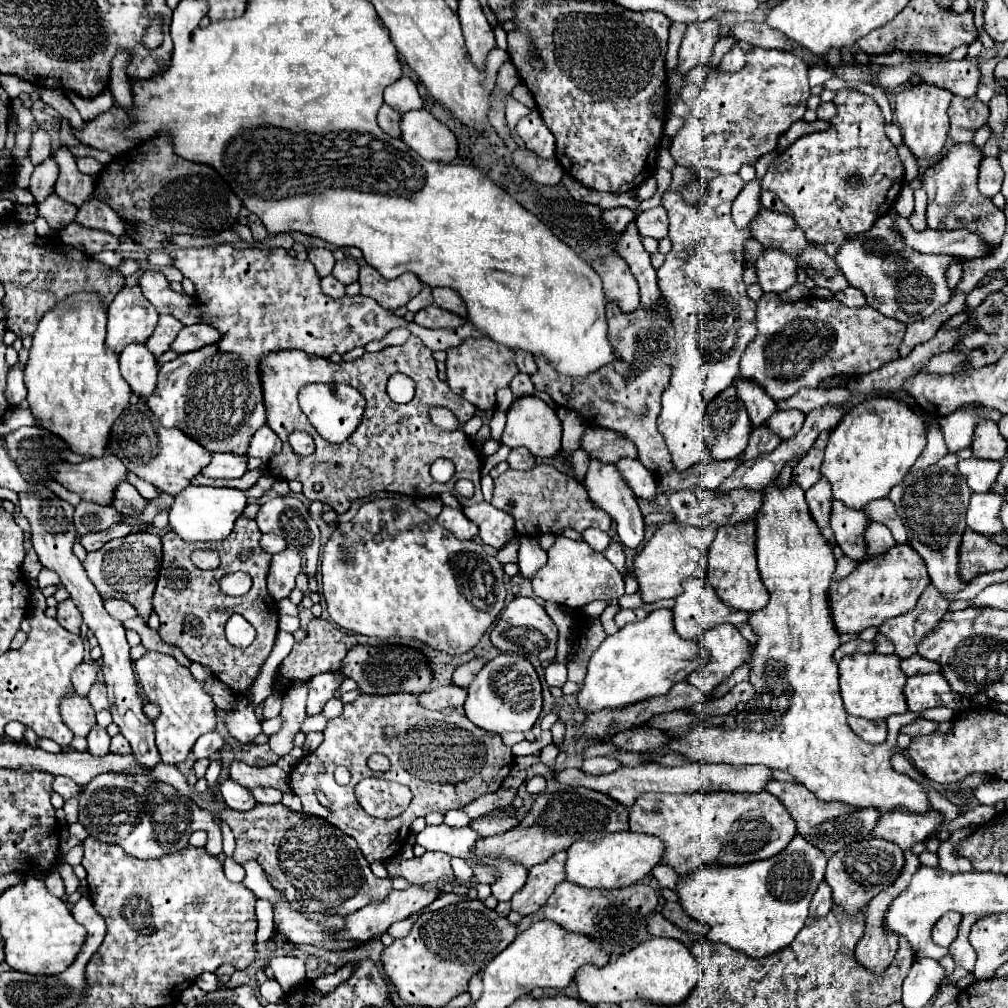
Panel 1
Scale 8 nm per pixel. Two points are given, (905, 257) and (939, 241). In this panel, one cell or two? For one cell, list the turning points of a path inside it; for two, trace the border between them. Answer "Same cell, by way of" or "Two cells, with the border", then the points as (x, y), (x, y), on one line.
Two cells, with the border (903, 237), (903, 243), (906, 243), (907, 247), (914, 248), (915, 251), (923, 252), (924, 254), (954, 255)

